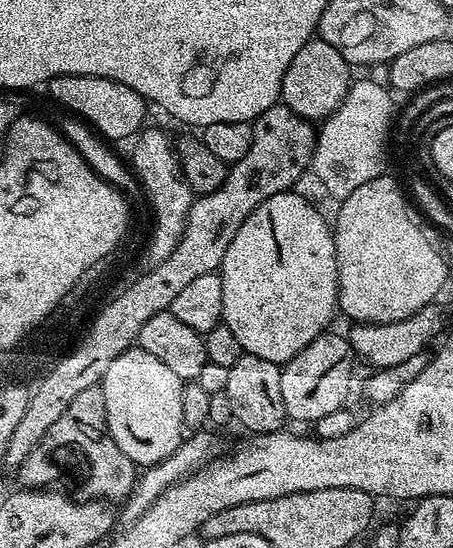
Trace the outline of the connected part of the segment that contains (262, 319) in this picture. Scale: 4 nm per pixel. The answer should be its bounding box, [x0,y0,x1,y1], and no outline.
[219,191,339,366]

